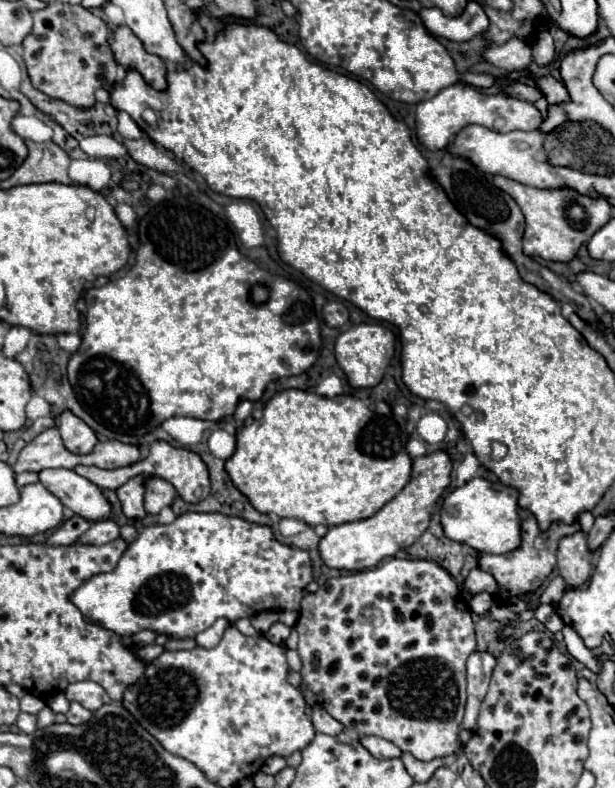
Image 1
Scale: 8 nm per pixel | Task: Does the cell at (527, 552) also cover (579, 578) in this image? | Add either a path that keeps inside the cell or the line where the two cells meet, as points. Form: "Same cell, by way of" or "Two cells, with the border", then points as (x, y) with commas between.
Two cells, with the border (555, 574), (556, 552), (560, 540), (580, 531)

